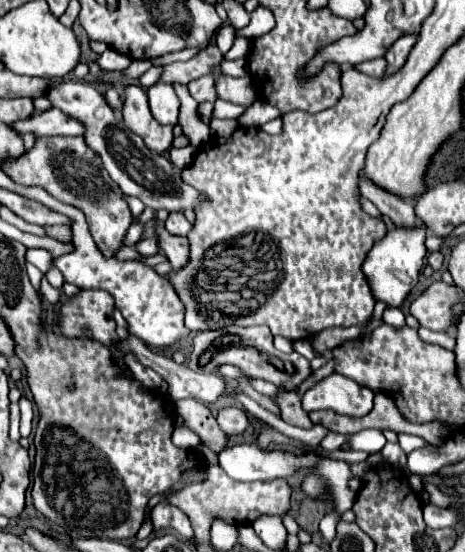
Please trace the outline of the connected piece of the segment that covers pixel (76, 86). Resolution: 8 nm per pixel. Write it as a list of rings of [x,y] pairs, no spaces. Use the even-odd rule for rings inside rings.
[[[78,80],[60,82],[50,86],[46,98],[52,102],[52,106],[60,108],[64,114],[70,114],[72,118],[78,118],[78,122],[86,126],[84,134],[86,144],[102,158],[106,172],[124,194],[140,198],[148,208],[154,210],[166,208],[168,212],[180,212],[182,208],[194,210],[194,206],[200,204],[202,196],[192,186],[186,186],[182,182],[178,170],[170,164],[168,156],[146,150],[142,138],[138,138],[132,130],[128,130],[122,118],[118,118],[106,104],[102,92],[98,92],[94,86]]]

